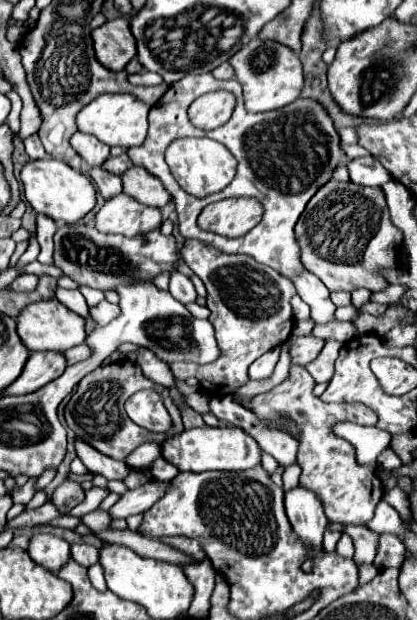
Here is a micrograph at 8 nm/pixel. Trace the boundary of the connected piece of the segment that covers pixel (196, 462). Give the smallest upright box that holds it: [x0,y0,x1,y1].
[163,428,261,472]

